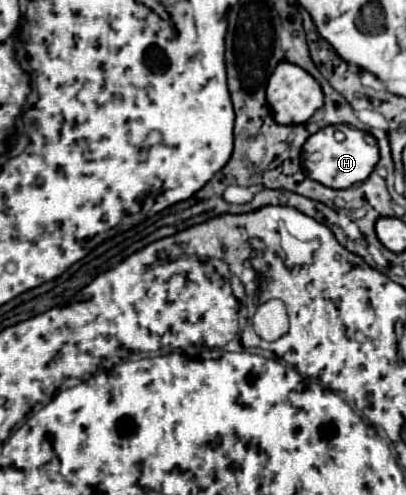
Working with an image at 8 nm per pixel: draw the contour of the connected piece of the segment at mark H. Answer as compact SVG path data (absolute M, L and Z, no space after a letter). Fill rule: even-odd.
M346 124L342 126L326 126L322 130L318 130L316 134L312 134L306 144L304 144L304 154L302 154L302 162L304 162L304 170L306 174L328 186L328 188L350 188L352 184L358 184L358 182L364 182L376 162L378 162L378 144L376 144L376 138L362 132L362 130L356 130L356 128L350 128ZM340 130L346 134L346 140L344 142L336 142L334 140L334 132Z

